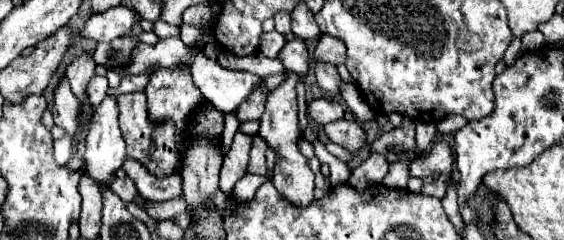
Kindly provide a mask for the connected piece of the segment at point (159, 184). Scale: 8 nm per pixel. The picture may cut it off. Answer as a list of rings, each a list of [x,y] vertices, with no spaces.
[[[128,158],[124,160],[124,166],[122,166],[128,174],[128,178],[134,180],[138,192],[152,200],[152,202],[166,202],[166,200],[172,200],[172,198],[178,198],[182,196],[182,180],[180,180],[180,174],[172,174],[172,176],[164,176],[164,178],[156,178],[154,174],[150,174],[142,162],[136,162],[134,158]]]

